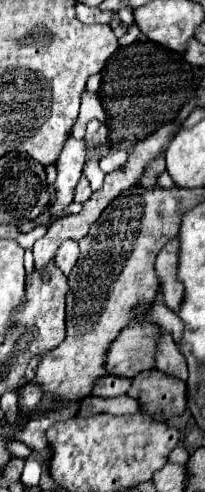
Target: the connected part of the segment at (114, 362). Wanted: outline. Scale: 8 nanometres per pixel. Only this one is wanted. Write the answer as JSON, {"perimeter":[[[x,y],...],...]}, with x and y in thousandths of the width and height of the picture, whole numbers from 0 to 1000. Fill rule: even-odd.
{"perimeter":[[[659,654],[610,667],[522,715],[522,756],[639,768],[717,748],[756,748],[756,707],[776,683],[776,667],[737,654]]]}

